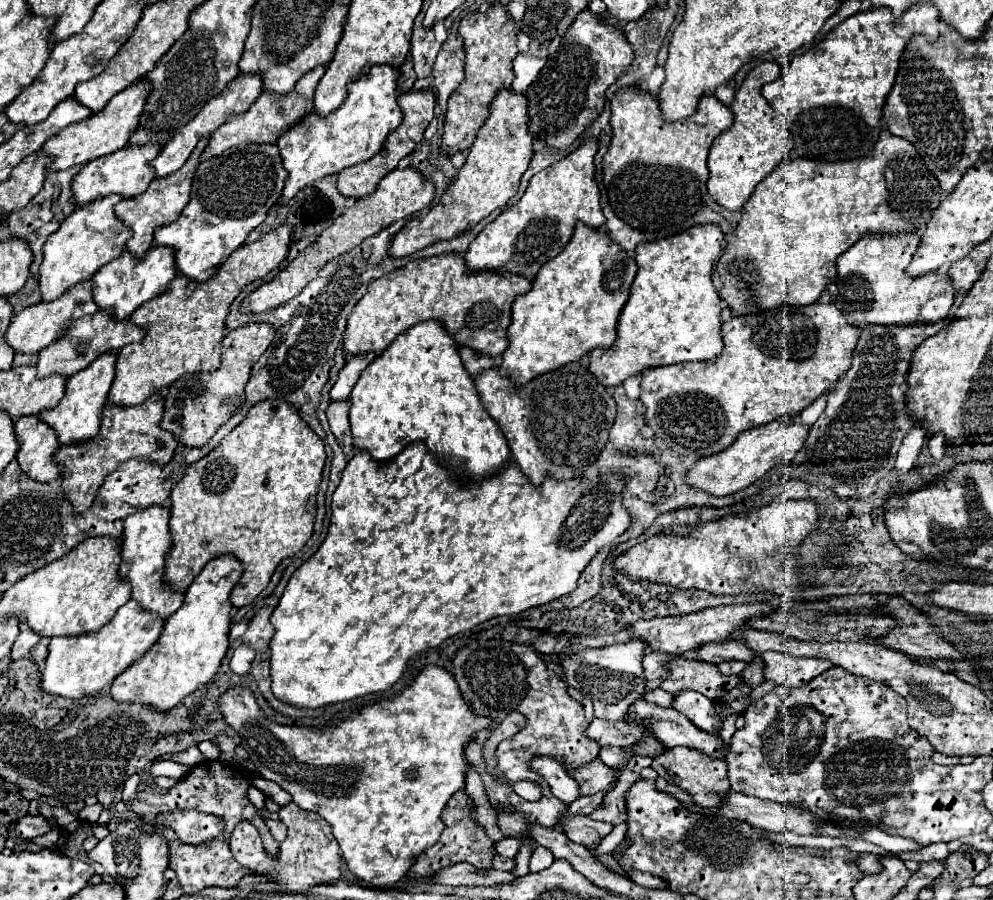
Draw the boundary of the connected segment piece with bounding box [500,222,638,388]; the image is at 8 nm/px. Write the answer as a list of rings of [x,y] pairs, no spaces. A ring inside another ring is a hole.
[[[576,224],[568,246],[544,268],[532,282],[530,292],[518,296],[512,304],[512,322],[508,326],[508,348],[502,354],[500,374],[522,388],[544,372],[554,372],[580,360],[594,348],[608,350],[616,340],[616,322],[628,300],[636,264],[620,262],[622,248],[608,234]]]

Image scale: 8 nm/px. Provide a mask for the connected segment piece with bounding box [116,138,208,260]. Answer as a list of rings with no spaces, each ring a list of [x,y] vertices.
[[[202,138],[198,142],[198,148],[194,148],[194,152],[190,154],[190,160],[186,160],[186,164],[170,174],[166,180],[154,180],[148,190],[136,198],[128,198],[128,200],[120,200],[116,204],[116,218],[120,218],[130,230],[132,230],[132,238],[126,242],[126,250],[130,254],[134,254],[138,260],[144,258],[146,250],[152,246],[152,238],[154,238],[154,230],[162,224],[168,224],[168,222],[174,222],[174,218],[180,216],[182,208],[188,204],[190,200],[190,186],[192,186],[192,178],[194,178],[194,172],[200,164],[200,154],[202,150],[206,148],[208,144],[208,138]]]

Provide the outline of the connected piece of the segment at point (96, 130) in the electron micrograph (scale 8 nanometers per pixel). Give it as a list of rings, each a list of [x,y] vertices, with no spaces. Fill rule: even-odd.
[[[136,82],[130,88],[122,90],[118,96],[114,96],[114,100],[110,100],[110,104],[106,104],[106,108],[102,112],[94,114],[88,120],[82,120],[78,124],[72,124],[72,126],[66,126],[64,130],[60,130],[54,138],[50,138],[42,146],[42,154],[54,156],[52,164],[48,164],[46,170],[48,172],[68,170],[72,166],[82,166],[82,164],[92,162],[100,156],[122,150],[128,144],[132,130],[138,126],[138,118],[144,110],[144,102],[146,102],[146,90],[148,90],[146,84]]]

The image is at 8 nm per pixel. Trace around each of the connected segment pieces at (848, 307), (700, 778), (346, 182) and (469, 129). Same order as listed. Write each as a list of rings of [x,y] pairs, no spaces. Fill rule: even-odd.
[[[898,234],[898,236],[866,236],[858,240],[850,250],[846,250],[838,260],[838,298],[836,306],[854,326],[882,324],[882,326],[910,326],[910,324],[936,324],[942,322],[954,302],[954,288],[948,274],[928,272],[918,278],[906,276],[906,266],[910,264],[916,246],[920,244],[918,234]]]
[[[672,748],[672,750],[664,752],[662,756],[656,756],[652,762],[652,768],[666,782],[688,792],[692,796],[692,800],[702,808],[718,808],[718,804],[724,804],[724,798],[730,792],[730,782],[726,780],[726,762],[710,758],[698,750]]]
[[[412,90],[412,92],[406,92],[406,94],[402,94],[402,96],[398,98],[398,106],[400,106],[400,110],[402,110],[402,114],[404,114],[404,120],[402,120],[402,124],[400,124],[398,130],[390,132],[388,140],[384,142],[384,148],[382,148],[372,160],[362,162],[362,164],[356,164],[356,166],[352,166],[352,168],[346,168],[346,170],[342,170],[342,172],[338,174],[338,184],[336,184],[336,188],[338,188],[338,192],[342,192],[342,196],[360,200],[360,198],[364,198],[366,194],[372,194],[372,192],[376,190],[378,182],[380,182],[388,172],[392,172],[404,156],[408,156],[410,152],[414,152],[416,146],[422,142],[424,130],[428,128],[430,120],[434,118],[434,106],[436,106],[434,94],[432,94],[432,92],[416,92],[416,90]]]
[[[500,4],[490,6],[486,14],[480,12],[466,14],[460,22],[460,36],[464,38],[464,50],[466,50],[466,76],[464,82],[454,90],[454,94],[448,100],[442,146],[440,146],[440,154],[444,156],[454,156],[456,152],[462,152],[472,146],[478,128],[484,124],[488,116],[490,100],[500,90],[512,88],[514,80],[512,60],[518,54],[516,24]]]

